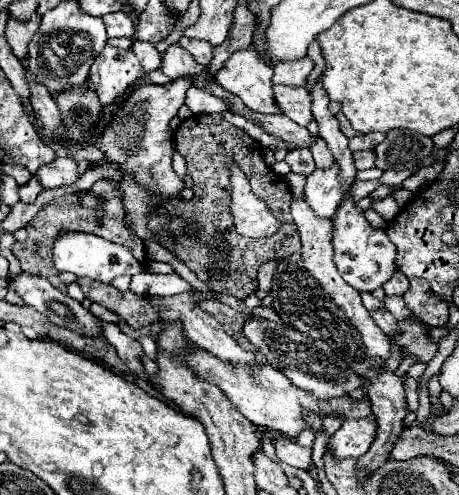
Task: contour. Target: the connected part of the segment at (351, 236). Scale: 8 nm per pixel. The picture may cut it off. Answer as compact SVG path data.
M348 192L334 216L332 246L334 246L334 262L338 266L340 276L358 292L374 292L384 282L388 282L396 272L394 244L388 240L384 230L376 230L370 226L370 222L362 216L362 210L356 206L356 202L348 198Z

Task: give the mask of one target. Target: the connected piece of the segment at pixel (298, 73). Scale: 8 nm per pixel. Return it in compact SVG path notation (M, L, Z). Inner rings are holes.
M304 56L300 60L286 60L284 64L274 64L274 84L306 84L308 74L312 72L314 62Z

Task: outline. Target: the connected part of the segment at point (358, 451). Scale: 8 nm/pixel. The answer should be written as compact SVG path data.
M374 416L362 420L344 420L340 430L330 438L326 452L330 452L336 460L360 458L370 448L374 432L376 432Z

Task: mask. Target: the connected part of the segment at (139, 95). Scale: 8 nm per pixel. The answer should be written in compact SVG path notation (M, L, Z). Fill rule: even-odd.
M170 80L162 86L138 86L132 96L114 112L104 136L92 140L106 154L106 160L122 164L122 170L126 174L132 172L136 176L136 182L156 196L178 196L182 192L182 180L172 170L174 132L170 130L170 120L184 104L186 90L190 86L192 80Z

